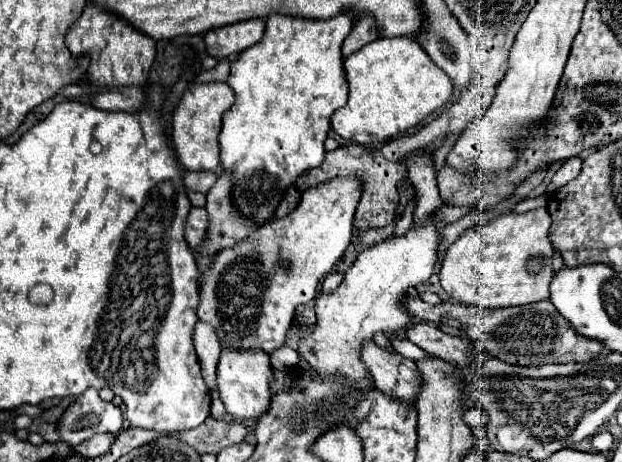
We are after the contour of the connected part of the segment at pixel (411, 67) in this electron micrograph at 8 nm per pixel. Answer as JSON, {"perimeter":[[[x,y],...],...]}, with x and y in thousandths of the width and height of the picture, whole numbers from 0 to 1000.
{"perimeter":[[[606,82],[584,108],[568,113],[551,134],[555,177],[561,182],[561,221],[532,251],[532,277],[555,303],[571,312],[606,312],[651,290],[683,264],[693,247],[712,238],[728,203],[722,165],[680,113],[664,82]]]}

